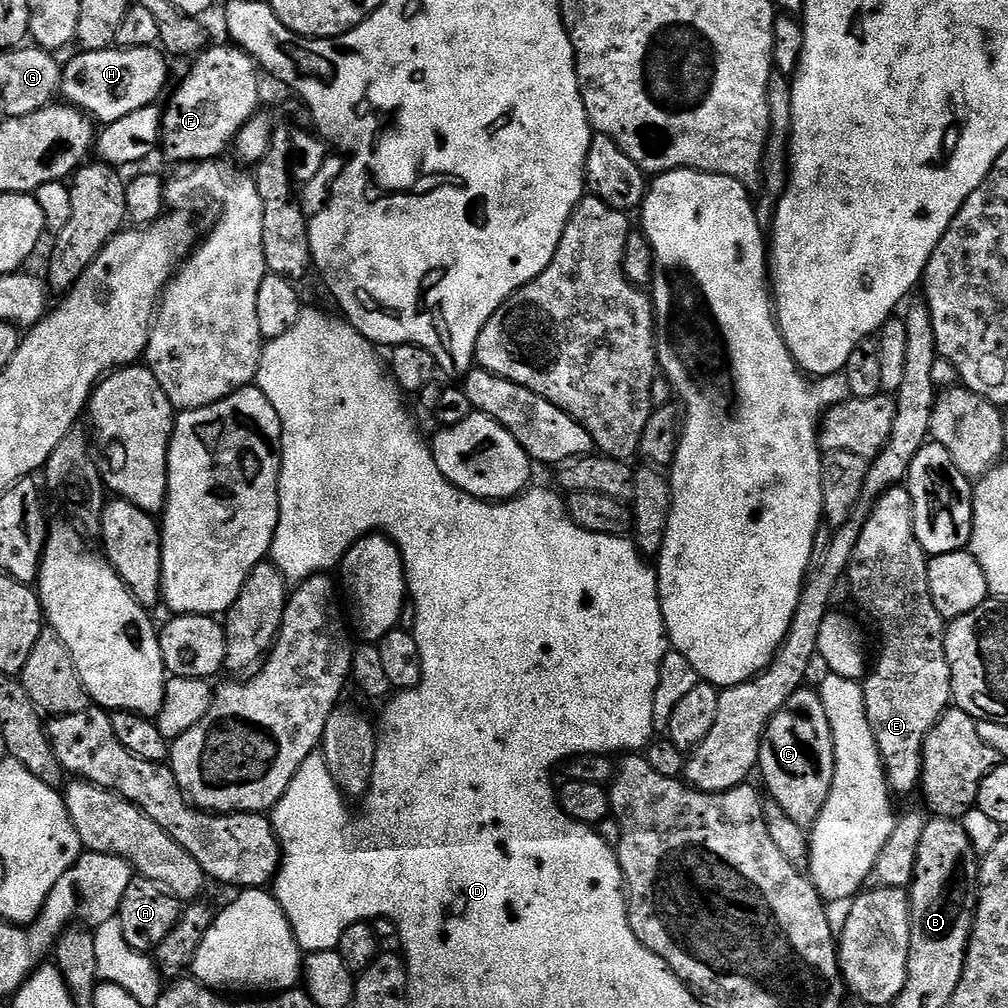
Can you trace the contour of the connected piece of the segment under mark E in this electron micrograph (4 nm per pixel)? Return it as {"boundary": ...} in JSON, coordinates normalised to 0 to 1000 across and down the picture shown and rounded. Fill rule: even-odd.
{"boundary":[[[890,482],[877,488],[864,501],[865,509],[860,509],[857,522],[853,527],[851,534],[851,542],[847,542],[847,550],[845,557],[841,563],[839,570],[846,581],[845,595],[857,607],[862,607],[869,614],[869,619],[873,622],[873,652],[868,652],[867,658],[864,660],[863,666],[858,670],[855,678],[857,680],[857,691],[859,692],[859,712],[863,716],[863,724],[867,724],[867,736],[871,736],[871,744],[875,748],[875,756],[877,757],[877,767],[881,773],[881,780],[886,787],[893,786],[909,786],[913,776],[913,765],[915,764],[915,748],[917,747],[917,737],[923,728],[925,721],[935,712],[935,708],[939,706],[945,697],[944,692],[944,674],[942,673],[942,657],[938,657],[938,645],[937,644],[937,624],[938,616],[935,613],[935,609],[931,609],[931,605],[927,605],[927,593],[923,593],[923,577],[919,573],[919,565],[921,564],[921,557],[923,555],[920,548],[915,546],[915,542],[911,538],[911,534],[907,530],[907,506],[903,498],[903,490],[900,483]]]}

